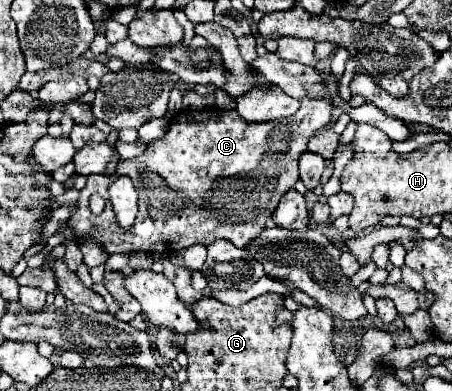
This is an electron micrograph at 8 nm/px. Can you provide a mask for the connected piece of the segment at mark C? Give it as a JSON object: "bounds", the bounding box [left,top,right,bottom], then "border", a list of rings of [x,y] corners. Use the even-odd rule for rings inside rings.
{"bounds":[70,98,332,254],"border":[[[302,98],[302,106],[296,114],[284,120],[270,120],[268,124],[244,124],[236,110],[220,112],[220,108],[210,110],[182,110],[170,122],[168,132],[152,142],[142,156],[120,160],[118,176],[128,176],[140,196],[140,210],[136,222],[130,230],[118,226],[112,212],[112,204],[106,202],[106,208],[100,216],[90,214],[88,196],[98,192],[108,198],[110,178],[104,174],[90,176],[86,188],[80,190],[78,210],[70,218],[70,228],[78,238],[94,238],[102,244],[108,254],[126,254],[126,252],[160,252],[172,254],[174,250],[190,248],[192,244],[212,244],[216,240],[228,240],[238,248],[250,244],[264,230],[266,220],[276,210],[280,198],[294,188],[298,180],[298,160],[306,152],[308,140],[322,128],[330,124],[332,104],[328,100]],[[224,180],[244,180],[256,196],[252,204],[252,220],[216,220],[216,212],[208,208],[208,192],[214,192],[216,186],[224,186]],[[172,192],[184,192],[184,198],[172,198]]]}

